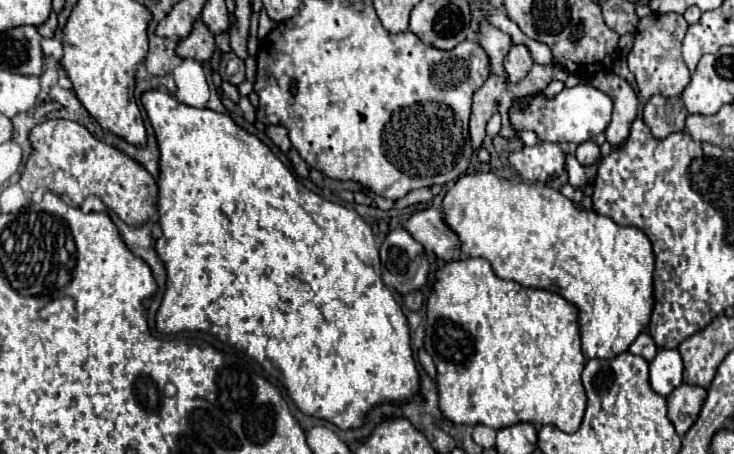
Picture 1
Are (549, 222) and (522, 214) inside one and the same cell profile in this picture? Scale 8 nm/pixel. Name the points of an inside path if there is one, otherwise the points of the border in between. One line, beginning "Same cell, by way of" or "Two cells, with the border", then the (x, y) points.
Same cell, by way of (537, 217)

